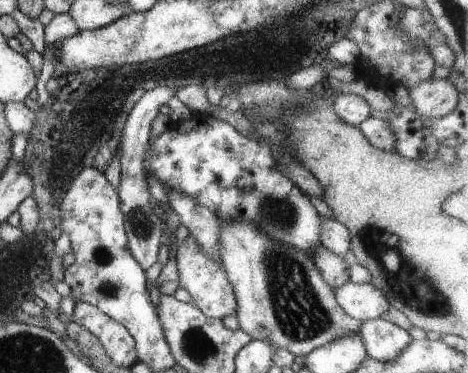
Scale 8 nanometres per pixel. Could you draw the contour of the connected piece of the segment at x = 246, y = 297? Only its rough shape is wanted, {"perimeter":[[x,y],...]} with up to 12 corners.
{"perimeter":[[218,219],[240,331],[304,357],[358,333],[310,257]]}

